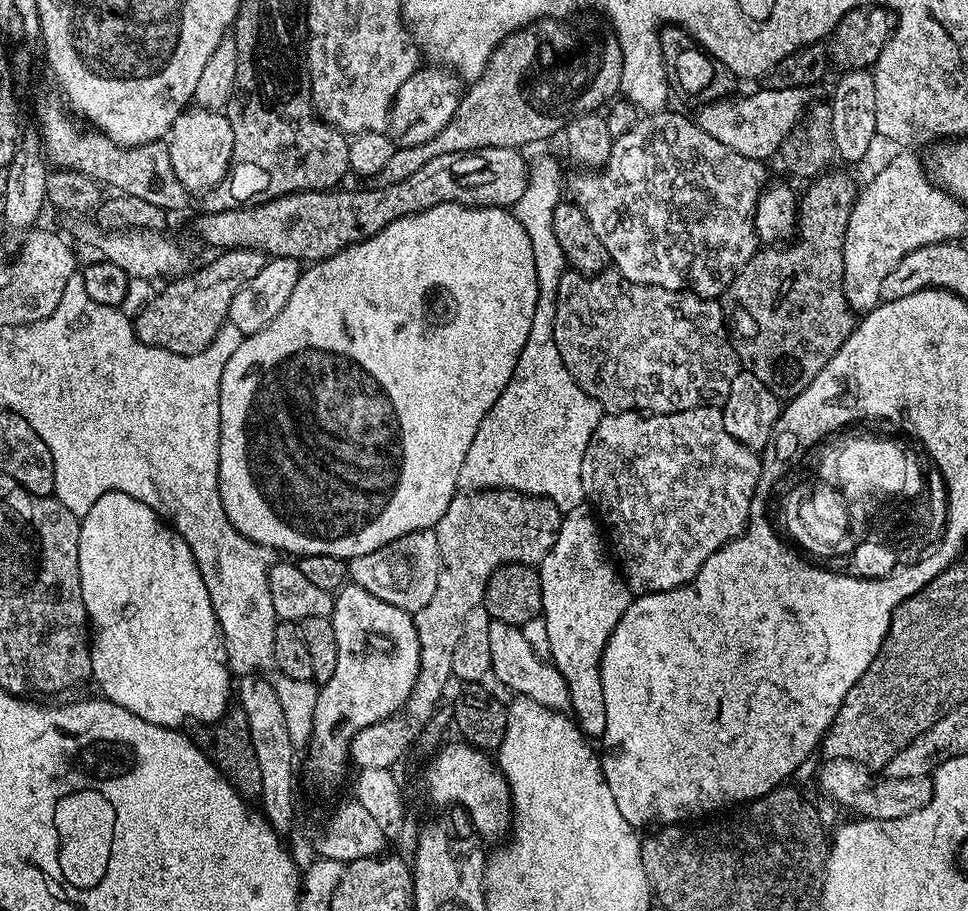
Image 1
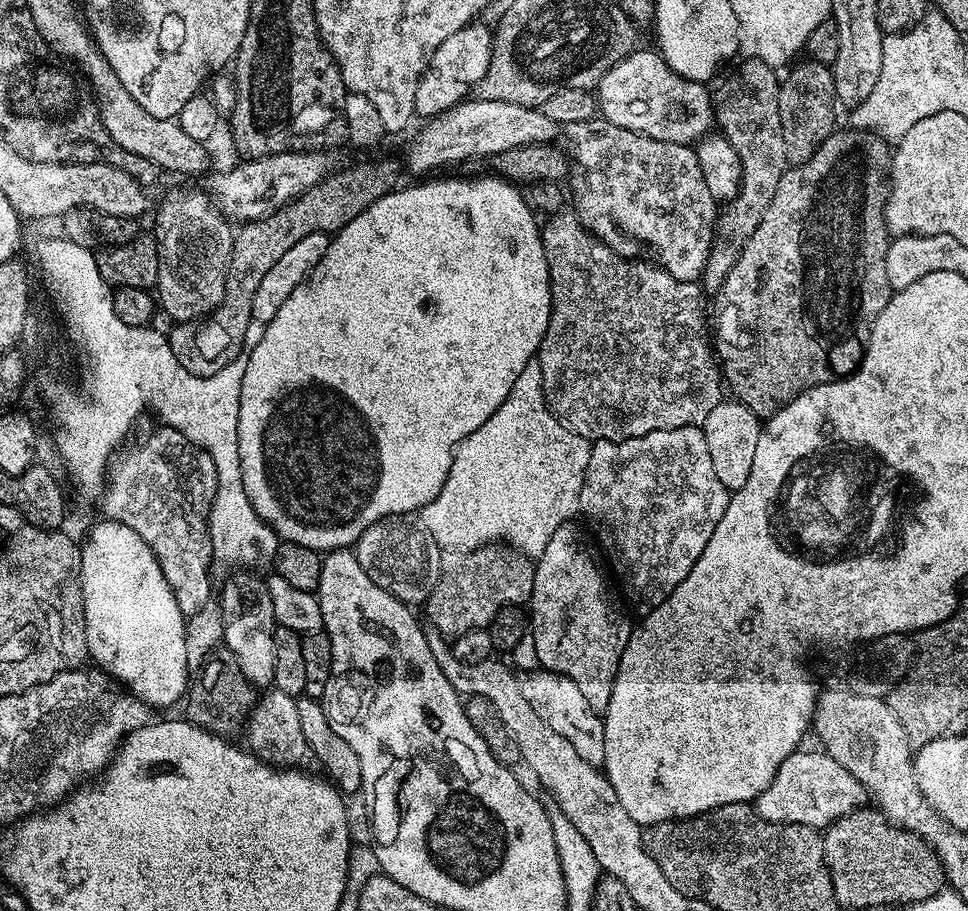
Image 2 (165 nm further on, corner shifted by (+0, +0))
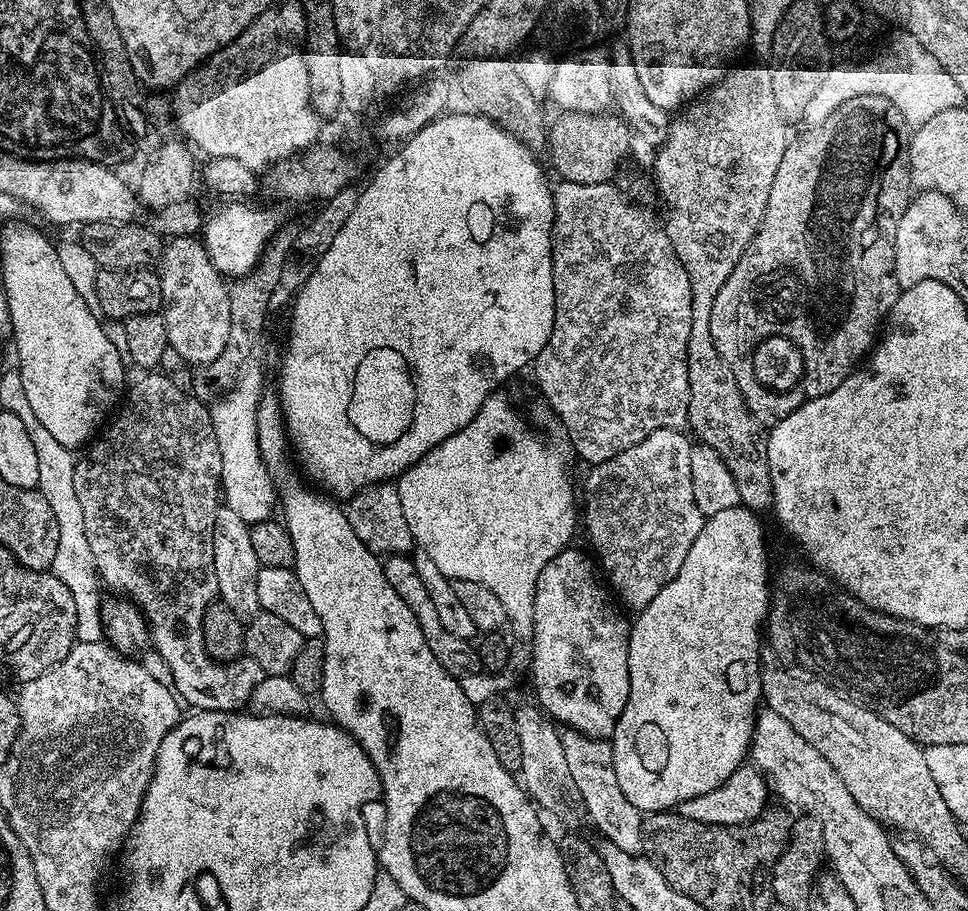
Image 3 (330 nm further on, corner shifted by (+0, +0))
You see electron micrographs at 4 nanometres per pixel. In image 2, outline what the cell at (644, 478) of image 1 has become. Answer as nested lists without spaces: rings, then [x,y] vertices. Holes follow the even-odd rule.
[[[699,427],[675,428],[674,430],[654,430],[650,434],[642,434],[638,438],[629,440],[597,440],[591,445],[592,453],[590,462],[584,471],[584,481],[580,491],[580,510],[579,515],[588,519],[588,524],[592,527],[592,532],[596,535],[596,540],[600,543],[600,548],[604,551],[604,556],[608,559],[608,564],[612,567],[612,572],[616,575],[616,580],[620,583],[620,588],[624,591],[626,599],[632,603],[632,608],[639,614],[653,612],[664,599],[675,590],[678,585],[690,574],[694,562],[702,554],[702,550],[708,548],[710,534],[716,532],[718,522],[722,514],[726,514],[728,505],[729,491],[718,482],[718,474],[714,474],[714,466],[710,462],[710,454],[706,446],[706,438]]]

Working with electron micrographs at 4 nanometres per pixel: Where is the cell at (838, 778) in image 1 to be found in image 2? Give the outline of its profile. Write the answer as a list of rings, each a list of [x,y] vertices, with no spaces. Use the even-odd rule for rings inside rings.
[[[815,750],[816,752],[804,751],[791,752],[778,766],[772,781],[756,796],[754,800],[755,815],[764,823],[805,824],[811,828],[822,830],[838,818],[849,816],[851,812],[855,812],[857,808],[865,803],[865,790],[858,782],[858,778],[854,778],[854,774],[850,774],[850,770],[838,766],[838,762],[834,762],[834,758],[830,758],[827,752],[823,750]]]

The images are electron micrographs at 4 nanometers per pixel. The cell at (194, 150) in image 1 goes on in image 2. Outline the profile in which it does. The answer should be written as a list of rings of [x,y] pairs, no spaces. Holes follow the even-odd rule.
[[[168,200],[160,206],[155,209],[154,233],[158,254],[155,287],[158,304],[170,321],[188,326],[191,320],[203,321],[211,317],[224,302],[226,269],[232,255],[234,232],[227,228],[229,225],[215,211],[212,213],[200,200]]]

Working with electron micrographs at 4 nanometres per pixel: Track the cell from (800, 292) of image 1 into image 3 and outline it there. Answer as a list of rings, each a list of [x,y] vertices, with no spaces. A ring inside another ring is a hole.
[[[862,94],[844,102],[838,110],[830,114],[826,122],[809,124],[804,130],[797,140],[796,137],[789,139],[786,154],[782,154],[782,162],[778,165],[778,174],[774,174],[774,182],[770,186],[770,202],[766,202],[766,214],[760,228],[754,234],[750,246],[746,246],[742,258],[738,258],[738,266],[730,270],[730,278],[726,278],[722,290],[718,290],[718,298],[714,298],[714,310],[710,310],[710,335],[714,337],[714,346],[718,346],[718,354],[722,354],[726,366],[734,370],[734,378],[738,382],[744,405],[761,426],[782,422],[786,414],[794,414],[794,410],[798,410],[798,406],[806,401],[822,394],[830,394],[830,390],[838,390],[845,378],[851,376],[861,361],[869,355],[882,325],[887,321],[888,314],[902,291],[894,274],[894,238],[898,234],[898,222],[902,222],[902,214],[906,214],[912,200],[910,198],[914,195],[908,153],[910,129],[903,120],[902,112],[888,98]],[[768,332],[784,332],[784,336],[792,336],[792,340],[796,340],[800,348],[804,348],[804,360],[808,360],[808,380],[804,380],[804,384],[800,384],[800,388],[796,388],[792,396],[768,396],[767,383],[752,377],[754,366],[750,366],[748,352],[752,352],[752,344],[760,342],[760,336],[768,336]]]

